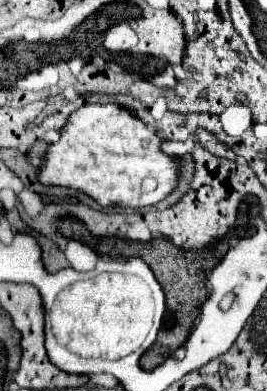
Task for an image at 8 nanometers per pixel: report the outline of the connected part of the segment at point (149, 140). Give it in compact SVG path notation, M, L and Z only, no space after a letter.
M84 105L74 111L68 123L62 127L62 137L50 145L46 153L46 163L40 169L40 183L44 185L60 185L78 189L92 199L96 199L102 207L120 205L120 207L148 207L164 201L176 187L180 177L180 159L162 151L164 139L156 135L148 125L138 119L132 111L120 105Z

